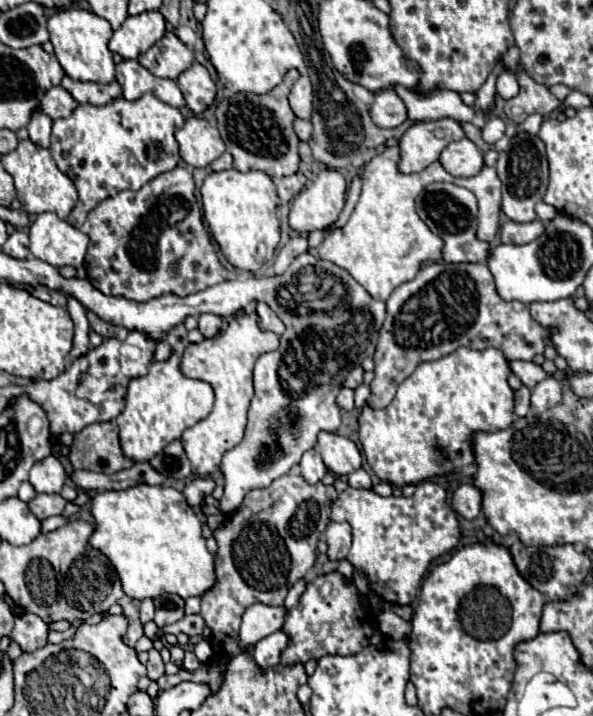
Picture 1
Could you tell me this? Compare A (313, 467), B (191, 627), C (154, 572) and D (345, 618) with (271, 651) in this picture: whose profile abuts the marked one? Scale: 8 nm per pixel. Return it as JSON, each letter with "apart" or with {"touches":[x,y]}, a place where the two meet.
{"A":"apart","B":"apart","C":"apart","D":{"touches":[287,644]}}

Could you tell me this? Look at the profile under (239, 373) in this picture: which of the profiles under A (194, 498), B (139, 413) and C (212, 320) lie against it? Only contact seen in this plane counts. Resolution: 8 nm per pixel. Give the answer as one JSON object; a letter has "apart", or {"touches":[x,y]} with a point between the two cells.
{"A":{"touches":[200,477]},"B":{"touches":[197,379]},"C":{"touches":[218,333]}}

